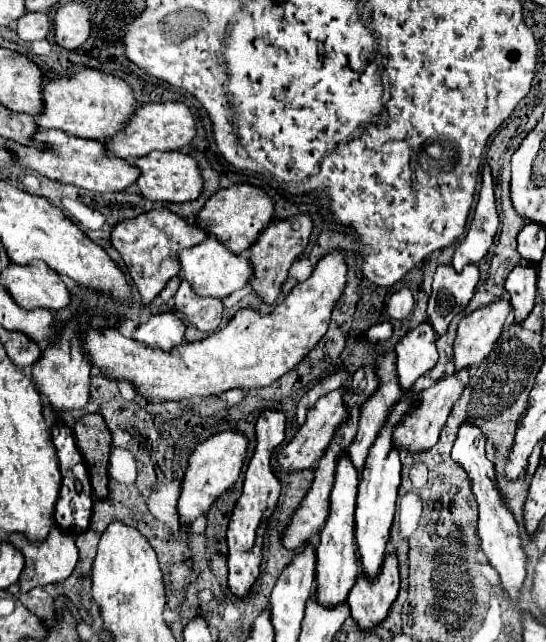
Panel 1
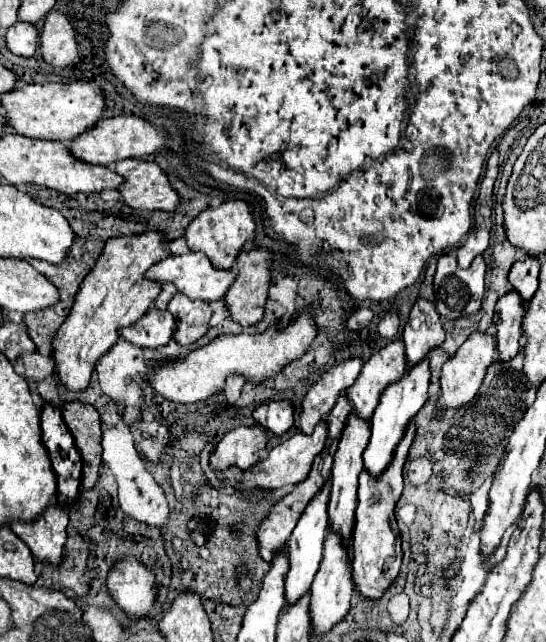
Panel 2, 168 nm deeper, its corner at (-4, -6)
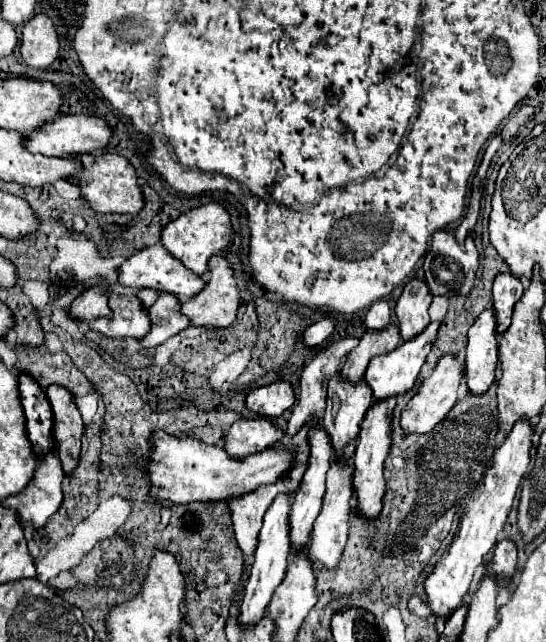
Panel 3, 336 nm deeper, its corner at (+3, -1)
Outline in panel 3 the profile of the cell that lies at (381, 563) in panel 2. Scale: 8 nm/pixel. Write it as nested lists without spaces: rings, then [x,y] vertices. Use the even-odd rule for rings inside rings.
[[[387,398],[385,402],[375,402],[369,408],[369,414],[365,414],[365,422],[361,422],[361,432],[357,438],[357,448],[355,448],[355,476],[353,476],[353,486],[357,494],[357,504],[359,512],[371,520],[375,520],[381,512],[381,500],[385,492],[385,478],[383,478],[383,462],[389,454],[389,430],[391,430],[391,414],[395,408],[395,398]]]

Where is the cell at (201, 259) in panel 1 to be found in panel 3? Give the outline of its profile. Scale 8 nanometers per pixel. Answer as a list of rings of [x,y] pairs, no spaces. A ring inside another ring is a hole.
[[[161,244],[143,248],[143,250],[135,252],[133,256],[129,256],[117,268],[117,276],[119,276],[121,286],[127,286],[127,288],[151,288],[151,290],[157,290],[157,292],[169,292],[169,294],[175,294],[179,300],[189,300],[193,294],[197,294],[205,286],[205,282],[197,274],[187,270],[177,258],[169,256],[169,252],[165,252]]]

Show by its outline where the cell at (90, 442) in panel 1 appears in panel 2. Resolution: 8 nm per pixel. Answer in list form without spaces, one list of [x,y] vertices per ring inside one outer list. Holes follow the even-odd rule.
[[[66,403],[62,407],[62,417],[68,429],[72,431],[72,437],[76,441],[76,447],[84,459],[84,471],[82,471],[82,487],[92,489],[98,481],[98,469],[102,465],[102,427],[100,427],[100,415],[96,409],[84,403]]]

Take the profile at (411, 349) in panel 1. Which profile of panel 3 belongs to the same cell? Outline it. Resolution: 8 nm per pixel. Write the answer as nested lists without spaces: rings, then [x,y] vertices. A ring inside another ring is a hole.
[[[413,278],[405,284],[403,294],[395,304],[395,316],[397,316],[403,340],[411,340],[427,328],[431,300],[433,296],[425,280]]]

